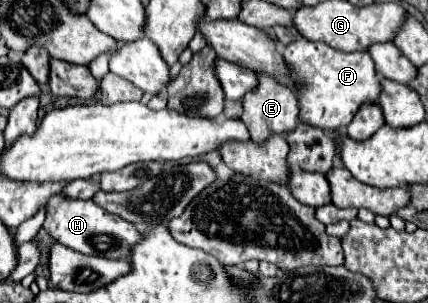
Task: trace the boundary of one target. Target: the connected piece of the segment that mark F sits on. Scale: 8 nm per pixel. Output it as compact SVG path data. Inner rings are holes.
M296 39L284 47L284 61L290 69L294 89L300 103L298 119L320 129L344 129L358 107L366 101L378 101L380 79L376 77L374 61L364 51L344 53L320 41Z

